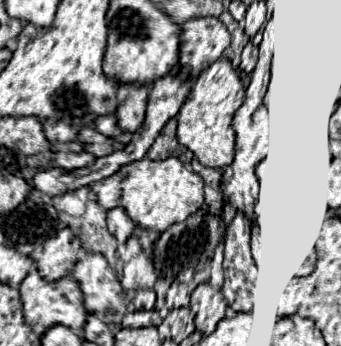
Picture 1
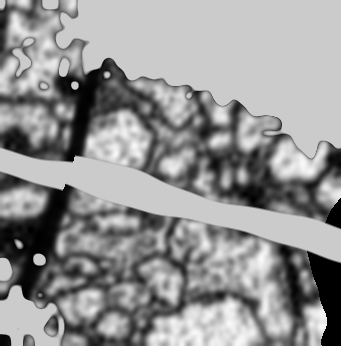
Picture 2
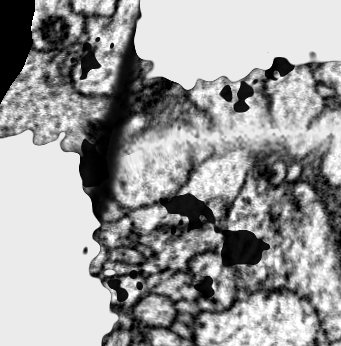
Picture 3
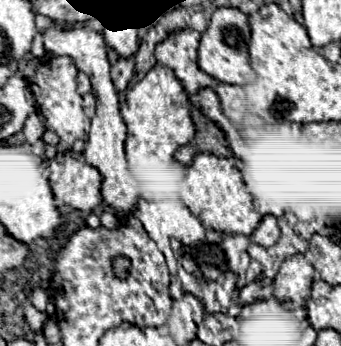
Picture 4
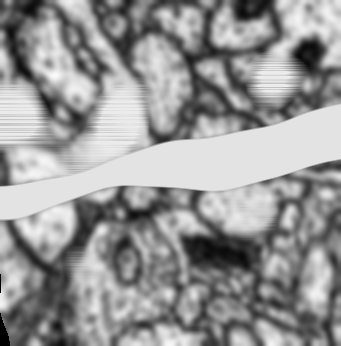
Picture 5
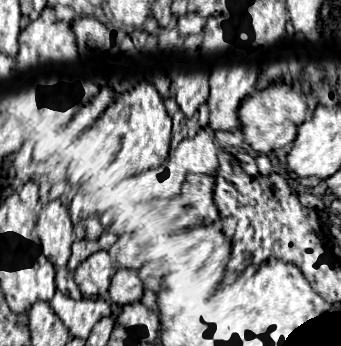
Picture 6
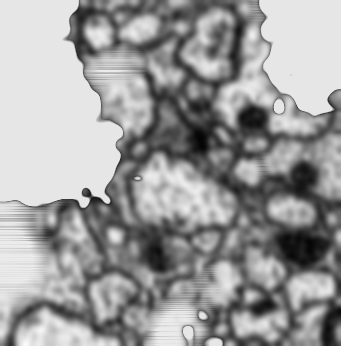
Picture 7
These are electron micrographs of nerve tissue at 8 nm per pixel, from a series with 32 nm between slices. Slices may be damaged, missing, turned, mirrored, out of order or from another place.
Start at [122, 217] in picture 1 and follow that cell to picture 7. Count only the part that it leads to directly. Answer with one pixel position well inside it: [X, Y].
[208, 241]

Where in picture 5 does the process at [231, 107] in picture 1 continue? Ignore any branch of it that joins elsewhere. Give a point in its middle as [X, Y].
[167, 81]

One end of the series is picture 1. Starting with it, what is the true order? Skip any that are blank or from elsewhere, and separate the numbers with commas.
1, 5, 4, 3, 6, 2, 7

